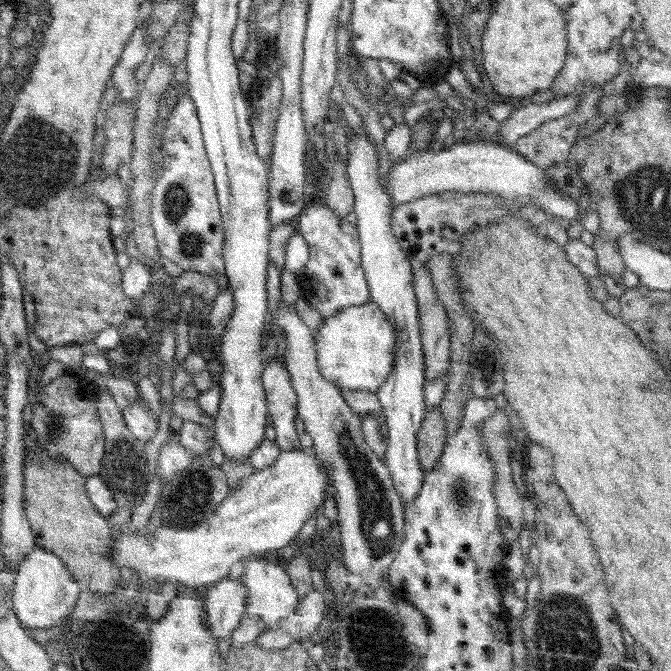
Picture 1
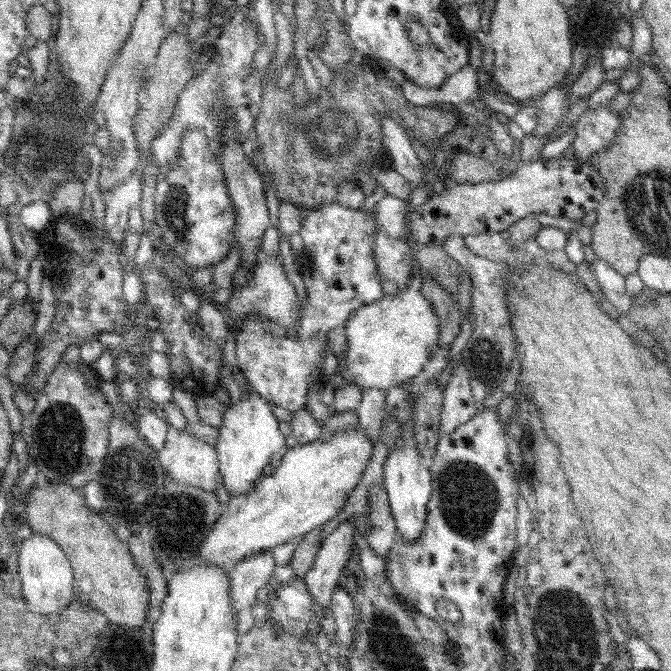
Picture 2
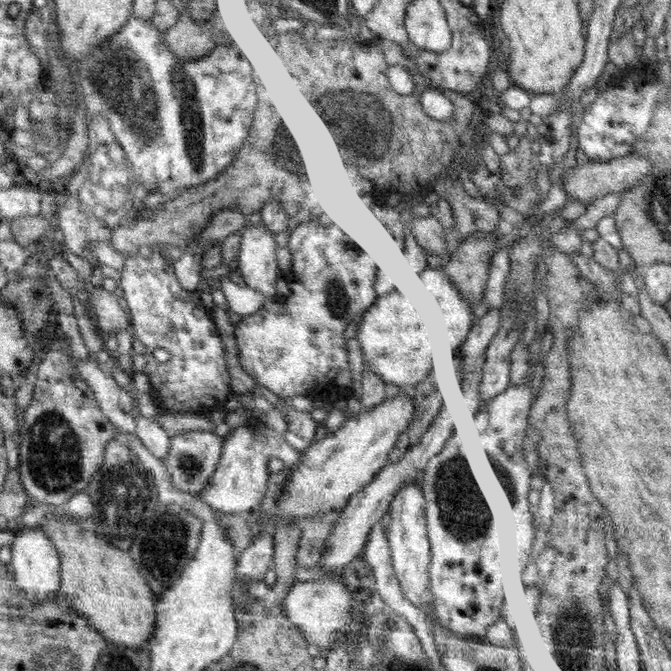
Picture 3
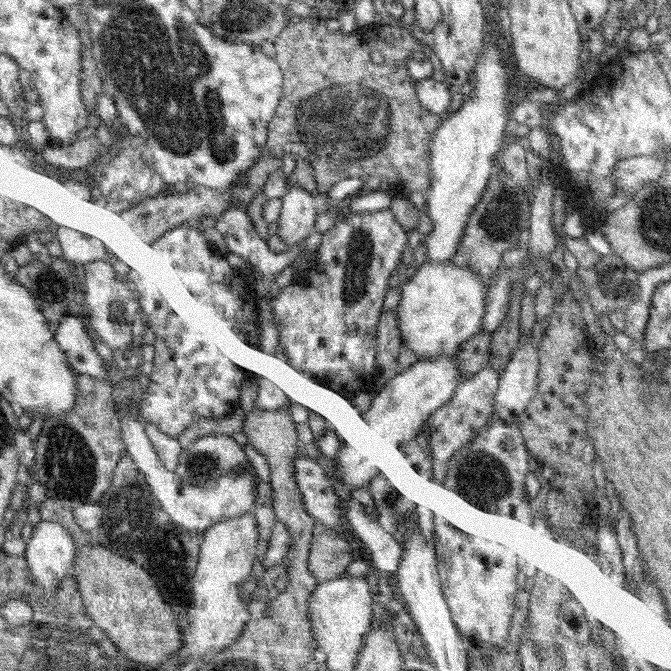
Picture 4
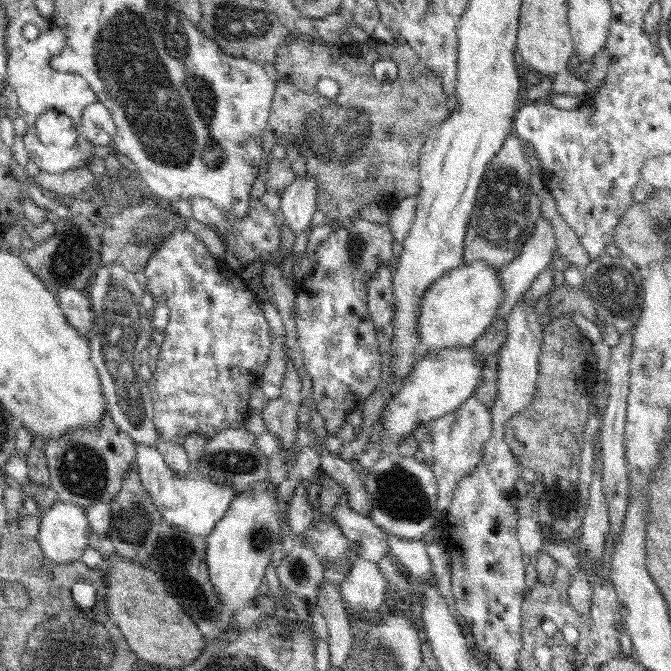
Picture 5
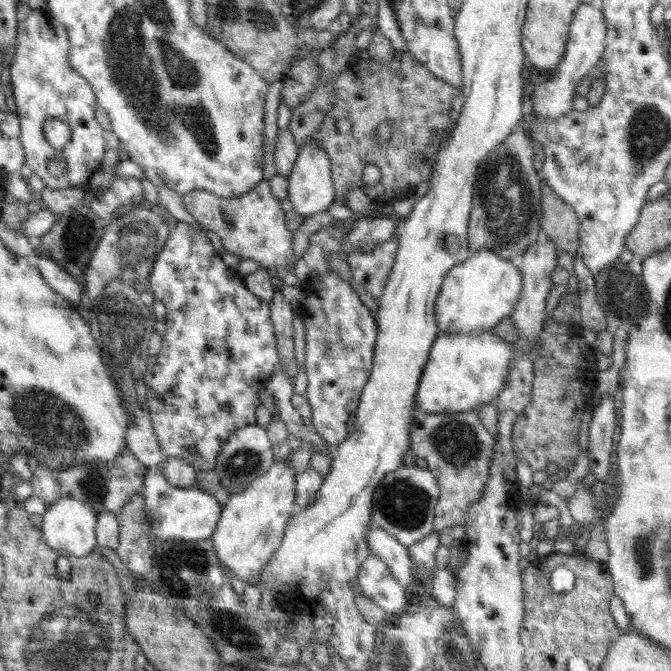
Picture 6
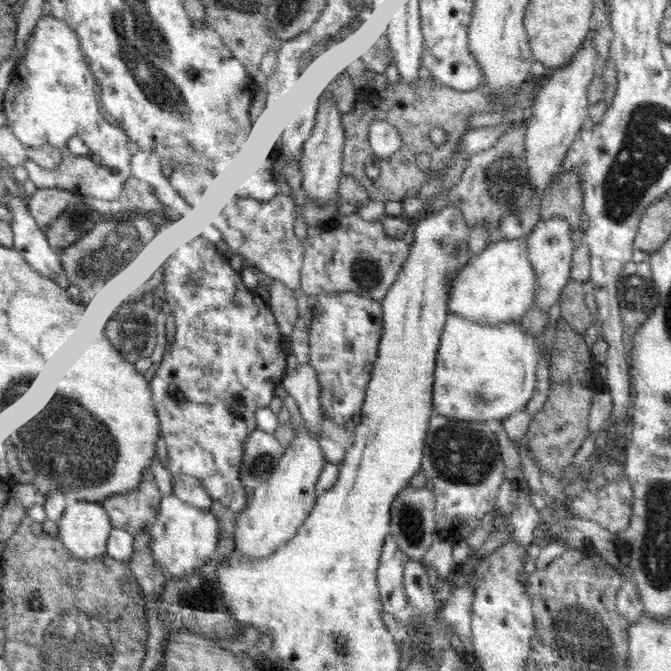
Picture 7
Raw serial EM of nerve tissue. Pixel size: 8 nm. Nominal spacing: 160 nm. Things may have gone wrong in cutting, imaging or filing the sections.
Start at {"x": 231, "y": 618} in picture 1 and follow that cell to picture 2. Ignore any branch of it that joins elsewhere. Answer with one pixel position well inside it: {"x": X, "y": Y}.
{"x": 245, "y": 579}

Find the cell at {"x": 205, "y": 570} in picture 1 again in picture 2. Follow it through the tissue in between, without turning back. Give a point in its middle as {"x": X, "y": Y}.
{"x": 311, "y": 486}

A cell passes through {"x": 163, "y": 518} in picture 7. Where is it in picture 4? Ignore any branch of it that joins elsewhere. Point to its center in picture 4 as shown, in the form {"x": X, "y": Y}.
{"x": 196, "y": 508}

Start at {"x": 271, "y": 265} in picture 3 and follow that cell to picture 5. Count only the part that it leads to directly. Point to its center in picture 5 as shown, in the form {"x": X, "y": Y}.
{"x": 299, "y": 201}

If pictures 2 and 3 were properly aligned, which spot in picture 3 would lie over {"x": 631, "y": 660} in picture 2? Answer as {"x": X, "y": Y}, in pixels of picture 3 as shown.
{"x": 643, "y": 654}

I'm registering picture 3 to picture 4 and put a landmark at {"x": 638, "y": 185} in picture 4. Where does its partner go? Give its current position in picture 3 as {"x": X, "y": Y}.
{"x": 653, "y": 180}

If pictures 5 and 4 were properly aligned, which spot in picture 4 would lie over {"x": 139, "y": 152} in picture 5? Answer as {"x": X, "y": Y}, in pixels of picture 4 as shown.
{"x": 147, "y": 140}

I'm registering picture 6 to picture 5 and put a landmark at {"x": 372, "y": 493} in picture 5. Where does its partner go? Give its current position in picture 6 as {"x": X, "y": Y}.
{"x": 372, "y": 493}

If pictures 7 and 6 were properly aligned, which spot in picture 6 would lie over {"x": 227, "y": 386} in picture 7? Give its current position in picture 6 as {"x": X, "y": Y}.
{"x": 222, "y": 382}

